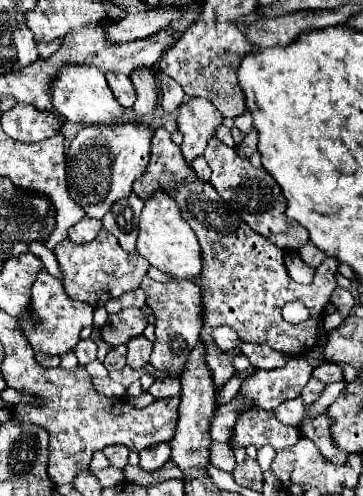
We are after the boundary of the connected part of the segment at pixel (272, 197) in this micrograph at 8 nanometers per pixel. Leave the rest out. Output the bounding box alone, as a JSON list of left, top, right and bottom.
[205,138,309,250]

